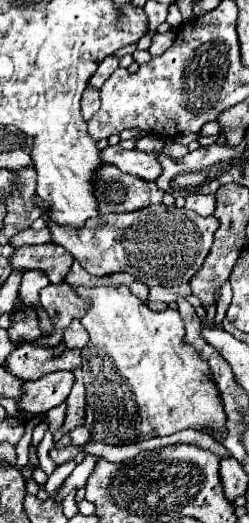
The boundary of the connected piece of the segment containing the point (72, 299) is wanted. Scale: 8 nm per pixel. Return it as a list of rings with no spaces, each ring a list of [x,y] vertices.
[[[62,281],[58,285],[48,285],[46,289],[42,289],[40,305],[46,309],[46,313],[48,313],[52,325],[54,325],[54,333],[31,343],[49,347],[55,346],[62,341],[64,329],[74,319],[80,319],[82,313],[86,313],[86,309],[90,307],[90,301],[78,297],[76,287],[70,287],[66,281]]]

